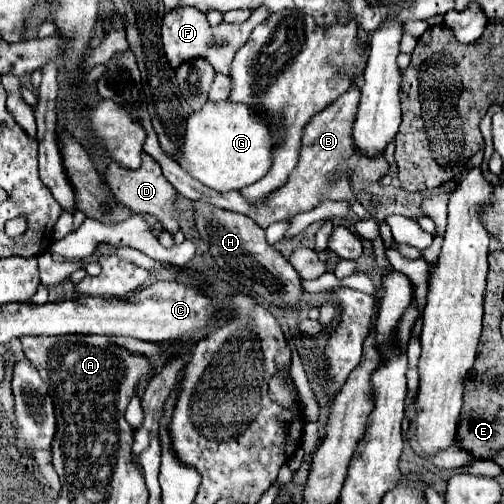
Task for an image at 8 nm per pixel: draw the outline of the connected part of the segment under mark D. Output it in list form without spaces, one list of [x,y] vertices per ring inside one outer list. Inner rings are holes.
[[[146,152],[142,154],[142,166],[138,170],[128,170],[118,162],[110,162],[108,170],[104,172],[104,180],[120,204],[138,214],[152,214],[166,230],[170,230],[172,234],[178,232],[178,212],[174,206],[178,192],[172,186],[168,190],[168,180],[162,176],[160,164]]]

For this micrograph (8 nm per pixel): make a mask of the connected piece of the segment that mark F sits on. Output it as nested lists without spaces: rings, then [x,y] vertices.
[[[176,8],[172,12],[166,12],[164,22],[162,22],[162,44],[164,44],[164,52],[168,56],[168,62],[176,70],[186,60],[206,58],[214,66],[216,72],[222,72],[228,76],[234,52],[238,52],[238,48],[242,48],[242,44],[246,44],[250,32],[258,24],[262,24],[268,16],[270,16],[270,12],[266,12],[266,8],[258,8],[242,24],[220,22],[218,26],[208,26],[206,16],[202,12],[198,12],[198,8]]]

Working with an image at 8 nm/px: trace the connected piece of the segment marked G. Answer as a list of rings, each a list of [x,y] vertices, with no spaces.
[[[230,100],[222,102],[208,102],[200,112],[194,112],[188,118],[186,124],[186,136],[184,144],[180,146],[180,158],[184,172],[188,172],[192,178],[200,180],[204,186],[218,190],[218,192],[228,192],[228,190],[242,190],[254,182],[258,182],[266,172],[270,170],[270,156],[272,156],[274,144],[270,140],[270,128],[266,128],[266,120],[258,120],[246,104],[232,104]]]

